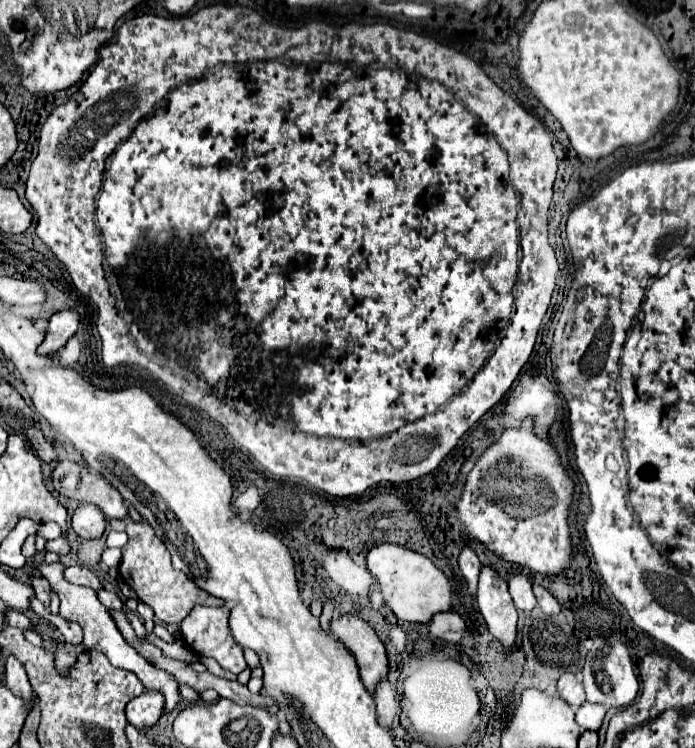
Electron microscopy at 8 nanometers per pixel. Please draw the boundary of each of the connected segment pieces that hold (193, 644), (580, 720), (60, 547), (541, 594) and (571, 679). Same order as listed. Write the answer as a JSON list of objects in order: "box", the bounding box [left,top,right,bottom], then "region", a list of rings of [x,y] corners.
[{"box":[181,606,245,674],"region":[[[195,606],[187,618],[183,618],[181,622],[181,634],[187,642],[189,648],[193,648],[199,656],[205,658],[215,658],[225,670],[231,670],[233,674],[239,674],[245,670],[245,658],[243,658],[243,650],[241,646],[237,646],[237,642],[233,640],[231,632],[229,632],[229,608],[221,606],[221,608],[209,608],[209,606]]]},{"box":[577,702,605,730],"region":[[[585,702],[577,708],[577,724],[583,730],[599,730],[603,718],[605,718],[605,708],[601,704]]]},{"box":[45,538,71,556],"region":[[[55,538],[55,540],[49,540],[47,544],[45,544],[45,550],[49,550],[49,552],[57,552],[59,556],[63,556],[63,554],[69,554],[71,552],[71,542],[67,540],[67,538]]]},{"box":[533,584,561,616],"region":[[[533,584],[533,592],[535,592],[535,598],[537,598],[537,606],[539,606],[545,614],[549,614],[549,616],[559,614],[561,606],[559,606],[559,602],[555,600],[555,596],[553,596],[547,588],[543,588],[543,586],[539,586],[539,584]]]},{"box":[557,672,585,706],"region":[[[563,672],[559,682],[557,682],[557,690],[561,696],[565,696],[565,700],[571,706],[579,706],[581,702],[585,702],[585,690],[583,684],[577,680],[577,676],[573,672]]]}]

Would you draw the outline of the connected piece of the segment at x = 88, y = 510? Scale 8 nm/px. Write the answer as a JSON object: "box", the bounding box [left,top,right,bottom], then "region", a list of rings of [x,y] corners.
{"box":[71,504,107,538],"region":[[[81,504],[71,518],[71,526],[81,538],[101,538],[101,536],[91,536],[91,534],[103,534],[107,528],[107,520],[103,512],[95,508],[93,504]]]}

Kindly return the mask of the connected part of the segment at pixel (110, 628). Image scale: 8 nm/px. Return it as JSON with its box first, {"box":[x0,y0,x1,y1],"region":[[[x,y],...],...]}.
{"box":[35,560,179,710],"region":[[[43,560],[43,562],[37,562],[35,564],[35,570],[39,572],[39,576],[43,576],[43,578],[49,580],[53,592],[59,596],[59,600],[61,600],[61,616],[67,618],[67,620],[75,620],[75,622],[79,622],[83,626],[83,634],[85,634],[83,636],[83,644],[85,644],[85,648],[105,652],[105,656],[113,662],[113,666],[119,666],[119,668],[125,668],[125,670],[135,672],[137,678],[143,682],[143,686],[147,690],[159,690],[159,692],[163,692],[163,696],[165,696],[165,710],[173,710],[177,706],[177,702],[179,702],[179,684],[177,684],[175,676],[171,676],[165,670],[155,668],[151,662],[147,662],[143,656],[139,656],[133,646],[129,646],[125,642],[125,638],[121,636],[121,632],[113,624],[113,618],[109,616],[107,608],[97,600],[97,592],[93,588],[77,586],[77,584],[67,582],[65,576],[63,576],[65,566],[61,562],[47,564]]]}

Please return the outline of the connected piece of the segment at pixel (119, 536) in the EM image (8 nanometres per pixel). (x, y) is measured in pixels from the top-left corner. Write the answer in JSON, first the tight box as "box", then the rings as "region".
{"box":[107,531,128,548],"region":[[[110,531],[107,535],[107,547],[120,547],[122,548],[128,541],[128,536],[125,532]]]}

